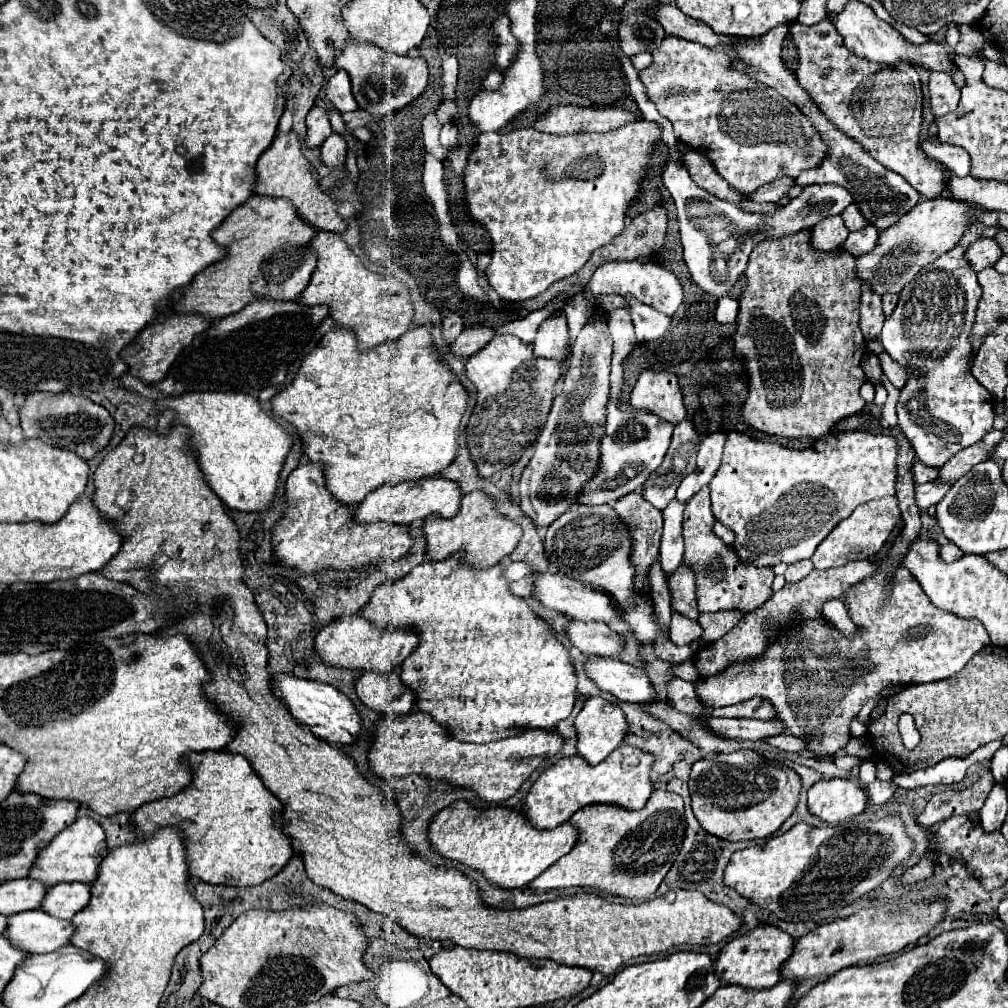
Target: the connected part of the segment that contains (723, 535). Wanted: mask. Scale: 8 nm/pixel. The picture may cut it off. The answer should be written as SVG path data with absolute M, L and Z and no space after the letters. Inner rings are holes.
M719 521L715 522L713 532L717 535L726 545L732 545L735 540L734 533L721 524Z

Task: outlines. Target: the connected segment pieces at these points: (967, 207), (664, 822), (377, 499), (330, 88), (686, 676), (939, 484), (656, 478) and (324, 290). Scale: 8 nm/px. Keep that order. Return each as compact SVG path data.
M943 195L935 199L921 199L907 215L903 215L903 219L899 219L899 223L881 231L881 239L875 251L857 257L859 277L871 283L879 295L899 293L905 283L909 283L927 263L933 263L943 253L951 251L965 235L965 231L979 219L979 215L987 211L989 209L975 203L957 201Z
M657 789L639 811L595 803L581 807L571 821L581 829L579 843L535 881L529 883L535 891L563 887L599 887L621 897L649 897L657 891L685 835L683 799L677 793Z
M441 475L417 479L417 481L403 481L397 485L385 485L381 489L375 489L371 495L365 497L363 503L357 505L355 519L363 523L375 523L375 521L389 521L399 525L411 525L417 519L425 519L431 513L437 513L441 517L453 517L461 509L461 487L459 483L453 483L451 479L445 479Z
M341 69L329 79L329 83L325 87L325 95L335 105L335 109L339 109L341 113L358 109L352 93L351 83L349 83L349 75L345 75Z
M685 661L673 668L673 674L686 681L696 681L699 678L698 670L694 663Z
M931 481L931 483L925 483L925 485L917 485L915 487L917 505L921 509L929 509L929 507L937 505L949 489L951 489L951 483L945 483L945 481Z
M683 419L675 425L671 447L659 467L647 483L643 485L643 497L657 509L665 509L667 503L675 497L679 483L687 473L695 471L695 455L701 443L701 435L695 429L691 419Z
M317 231L315 249L319 251L319 263L311 283L303 291L303 297L299 297L299 303L329 305L331 317L337 325L355 331L361 349L371 349L383 341L399 339L413 327L415 309L409 299L409 287L403 281L369 271L339 233Z

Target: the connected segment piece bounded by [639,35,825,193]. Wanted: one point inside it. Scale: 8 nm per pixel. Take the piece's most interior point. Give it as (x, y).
(752, 135)

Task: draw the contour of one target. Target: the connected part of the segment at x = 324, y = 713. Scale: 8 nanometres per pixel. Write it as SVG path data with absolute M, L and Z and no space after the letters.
M275 675L273 689L275 689L277 697L287 705L291 715L301 725L307 725L309 729L313 729L313 733L317 737L321 737L329 743L337 743L337 745L351 745L361 735L363 727L361 727L361 717L357 713L355 703L347 695L337 691L335 687L331 687L327 683L319 683L319 681L299 679L295 675Z

